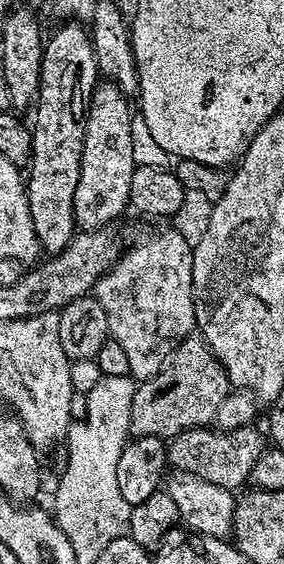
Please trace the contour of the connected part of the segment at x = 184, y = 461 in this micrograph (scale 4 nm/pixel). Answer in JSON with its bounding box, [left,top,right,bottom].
[167,425,265,492]

